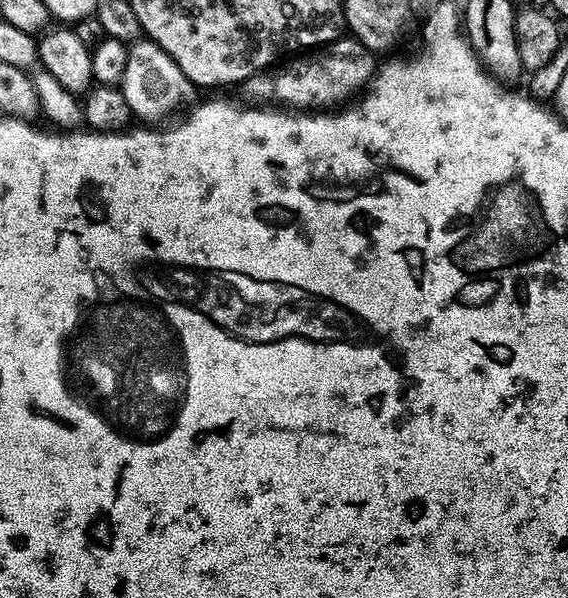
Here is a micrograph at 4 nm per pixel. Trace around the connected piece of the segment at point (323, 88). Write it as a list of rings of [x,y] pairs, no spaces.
[[[355,38],[334,40],[315,54],[300,54],[288,62],[273,78],[272,92],[281,100],[277,100],[281,105],[295,106],[300,110],[320,110],[335,105],[332,104],[335,100],[346,99],[351,92],[367,85],[378,66],[377,57]]]

